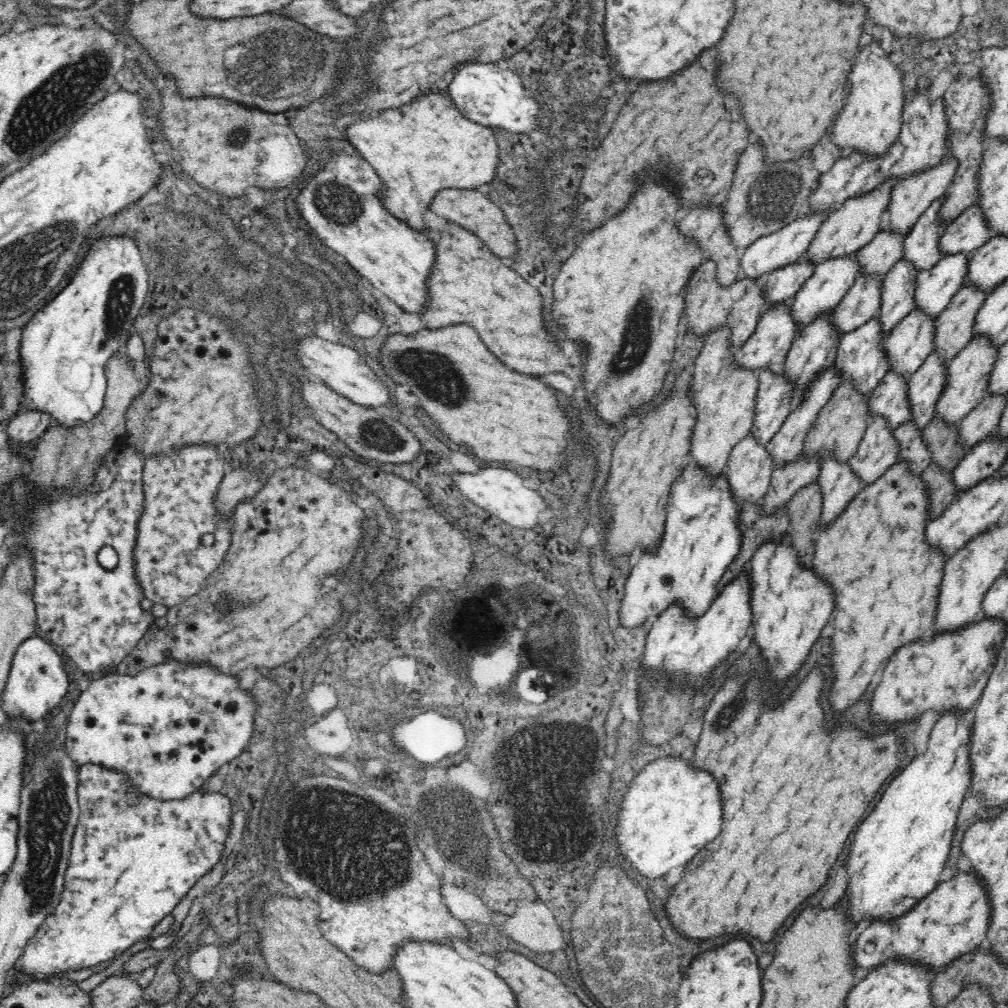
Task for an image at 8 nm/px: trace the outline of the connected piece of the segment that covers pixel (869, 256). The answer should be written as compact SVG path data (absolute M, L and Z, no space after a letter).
M880 230L874 238L860 248L860 268L866 274L878 274L884 278L886 272L894 268L894 264L904 258L904 242L908 232L900 230Z

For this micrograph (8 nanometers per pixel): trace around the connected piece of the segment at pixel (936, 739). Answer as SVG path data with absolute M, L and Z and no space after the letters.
M948 708L932 726L926 750L916 756L884 790L876 808L858 826L848 858L852 922L904 914L944 878L956 832L958 810L974 780L974 712Z

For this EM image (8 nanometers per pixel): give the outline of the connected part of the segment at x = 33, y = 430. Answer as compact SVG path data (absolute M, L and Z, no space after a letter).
M20 406L20 410L14 414L12 420L8 420L8 434L14 440L30 440L30 438L40 438L42 432L50 426L52 418L48 414L42 414L38 408L30 406Z

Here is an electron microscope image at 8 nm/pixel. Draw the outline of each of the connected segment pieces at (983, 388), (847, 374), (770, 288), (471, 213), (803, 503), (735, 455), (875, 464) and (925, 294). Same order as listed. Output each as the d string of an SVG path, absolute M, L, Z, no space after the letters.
M976 334L968 340L968 344L948 362L948 384L944 394L936 404L936 416L944 416L948 422L962 422L970 410L974 410L980 400L988 394L992 386L992 370L996 370L996 362L1000 358L1000 344L994 342L990 334Z
M880 314L872 316L868 322L864 322L862 326L846 332L840 340L840 348L838 348L838 358L836 364L842 368L842 382L846 378L854 378L858 388L862 392L874 392L876 386L880 384L880 378L890 370L890 354L884 348L884 342L890 338L890 334L882 328L880 324Z
M798 258L794 262L790 262L788 266L770 272L764 278L764 286L766 286L766 294L768 294L768 306L774 302L784 302L790 300L792 296L798 294L798 290L802 288L802 284L814 276L816 272L816 262L810 258Z
M444 190L440 192L436 198L434 198L434 204L432 204L432 212L446 218L448 222L452 224L458 224L470 232L474 232L476 236L480 236L480 240L490 246L490 252L494 256L498 256L500 260L506 260L510 262L516 252L518 252L518 246L516 246L516 236L512 232L512 226L508 224L508 218L504 214L502 208L498 208L492 200L486 198L488 194L482 194L480 190Z
M814 478L806 486L800 486L792 500L788 502L786 514L790 516L792 530L788 532L796 550L802 556L804 564L814 562L818 534L822 530L822 514L824 514L824 494L820 480Z
M754 430L740 438L726 466L728 478L732 480L732 488L740 506L746 500L756 502L768 494L774 470L776 462Z
M876 416L848 462L864 484L872 484L894 462L898 462L900 448L902 446L894 436L894 428L890 428L890 422L884 416Z
M964 250L942 254L934 268L918 274L916 304L938 318L952 294L956 294L958 288L968 280L970 260L972 254Z

